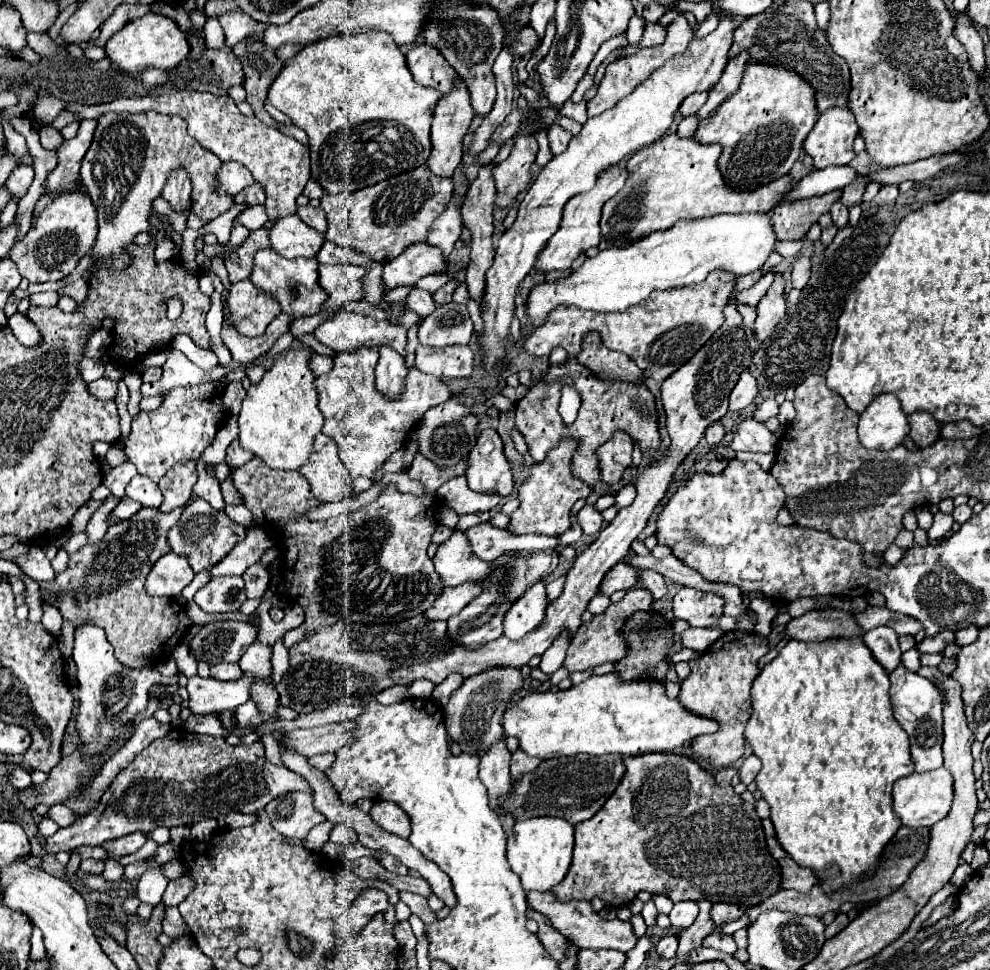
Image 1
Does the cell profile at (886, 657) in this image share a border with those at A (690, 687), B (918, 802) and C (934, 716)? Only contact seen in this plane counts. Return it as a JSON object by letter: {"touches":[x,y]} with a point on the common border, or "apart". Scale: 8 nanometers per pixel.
{"A":{"touches":[751,707]},"B":{"touches":[891,798]},"C":{"touches":[896,718]}}

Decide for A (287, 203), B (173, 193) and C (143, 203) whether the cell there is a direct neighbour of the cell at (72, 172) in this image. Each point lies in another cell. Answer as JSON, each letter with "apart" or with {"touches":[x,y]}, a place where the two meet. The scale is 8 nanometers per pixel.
{"A":{"touches":[89,118]},"B":"apart","C":{"touches":[86,152]}}

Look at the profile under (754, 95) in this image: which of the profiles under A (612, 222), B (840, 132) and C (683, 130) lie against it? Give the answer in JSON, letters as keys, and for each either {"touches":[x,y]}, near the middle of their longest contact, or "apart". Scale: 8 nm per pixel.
{"A":{"touches":[721,173]},"B":{"touches":[810,130]},"C":{"touches":[695,129]}}

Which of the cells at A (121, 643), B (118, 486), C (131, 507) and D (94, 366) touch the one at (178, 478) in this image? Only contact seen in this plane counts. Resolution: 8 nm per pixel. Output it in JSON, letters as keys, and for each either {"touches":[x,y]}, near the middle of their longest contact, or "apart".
{"A":{"touches":[167,511]},"B":"apart","C":"apart","D":"apart"}

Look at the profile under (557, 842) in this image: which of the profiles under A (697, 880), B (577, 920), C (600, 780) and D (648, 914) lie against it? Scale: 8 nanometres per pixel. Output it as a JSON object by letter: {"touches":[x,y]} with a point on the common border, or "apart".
{"A":{"touches":[570,860]},"B":{"touches":[537,890]},"C":{"touches":[548,815]},"D":"apart"}

